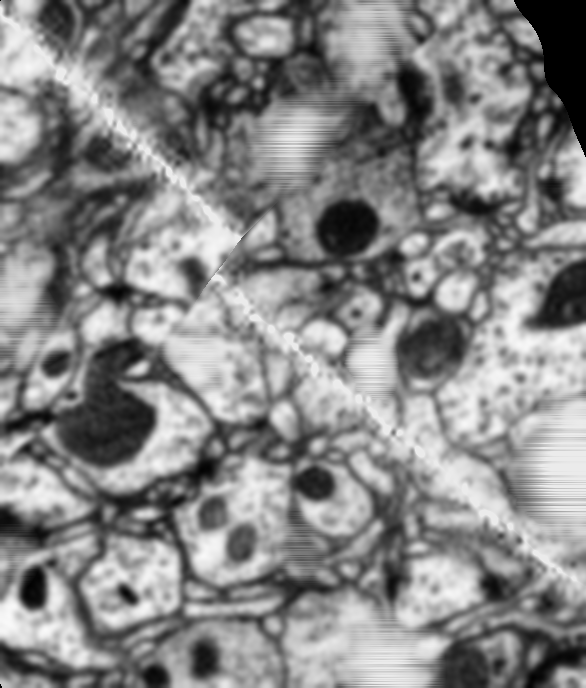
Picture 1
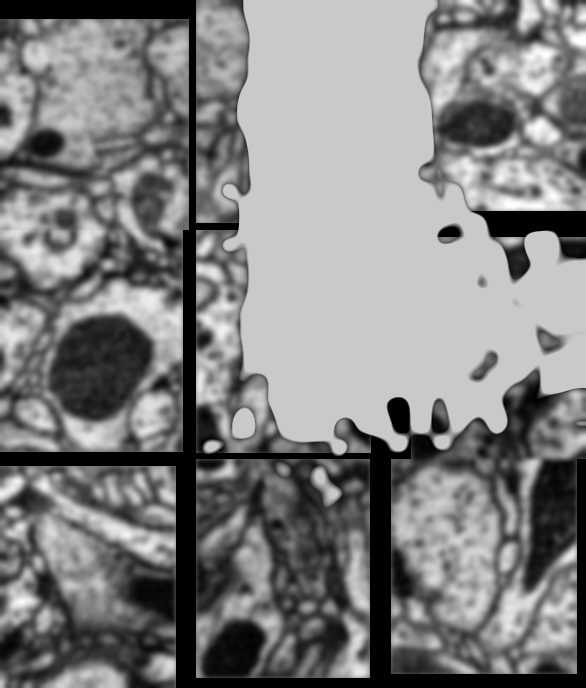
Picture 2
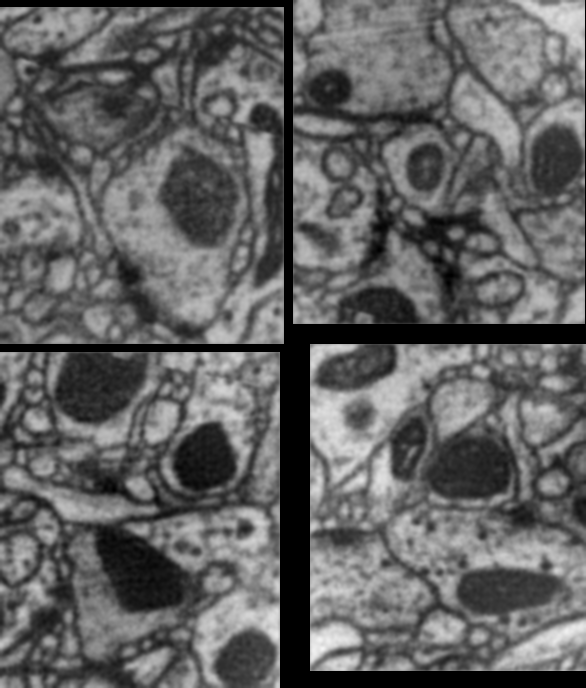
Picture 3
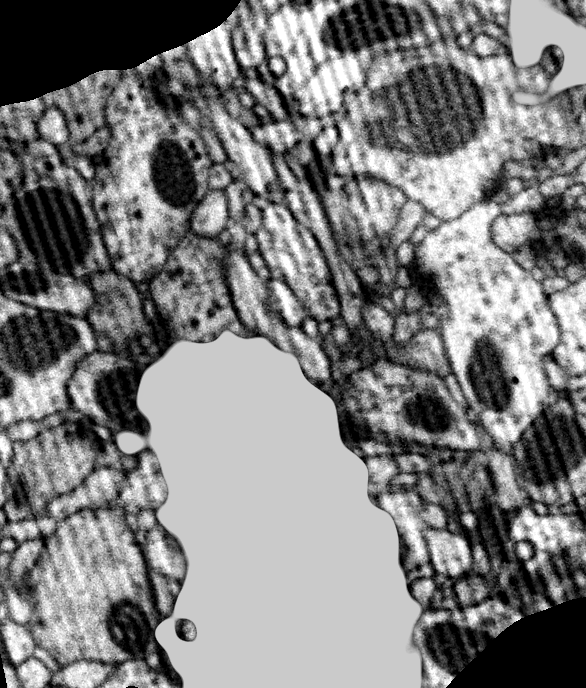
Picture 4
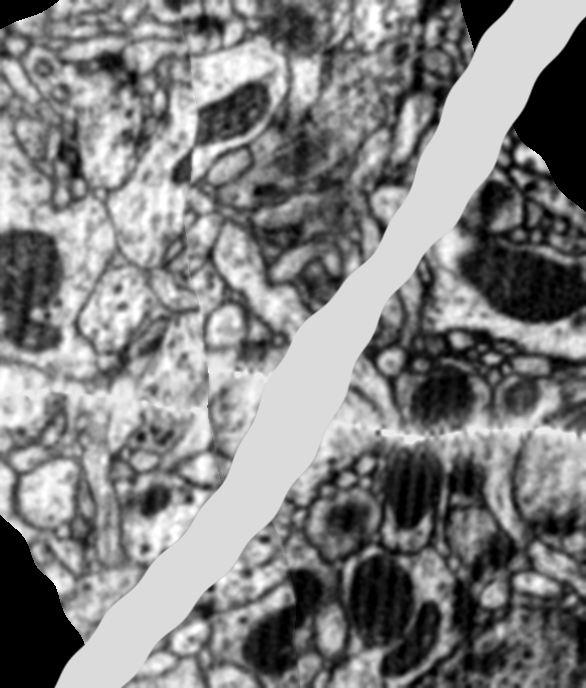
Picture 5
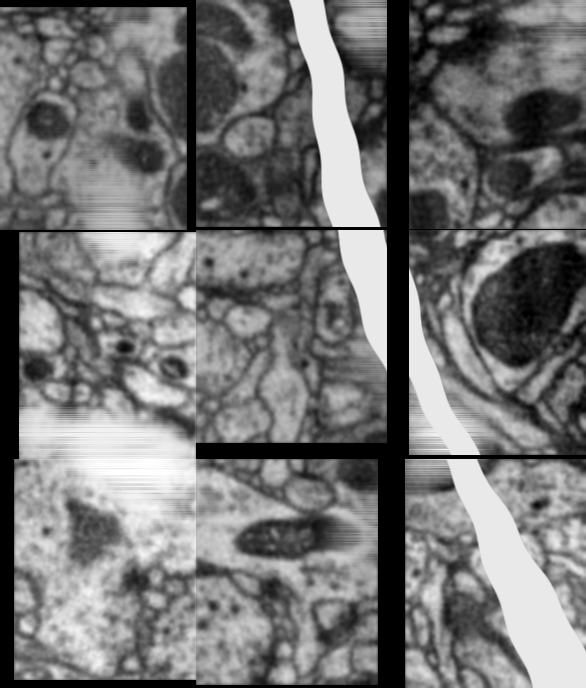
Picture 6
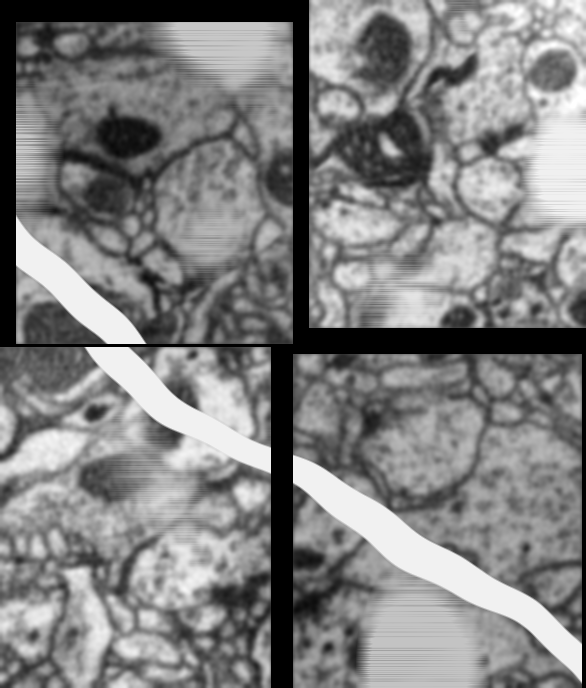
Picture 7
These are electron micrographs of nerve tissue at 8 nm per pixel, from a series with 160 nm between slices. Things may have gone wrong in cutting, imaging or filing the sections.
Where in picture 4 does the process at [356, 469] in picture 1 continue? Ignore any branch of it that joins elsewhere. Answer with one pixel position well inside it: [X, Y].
[11, 360]

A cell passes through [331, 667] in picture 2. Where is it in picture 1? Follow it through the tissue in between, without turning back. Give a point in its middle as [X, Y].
[266, 35]

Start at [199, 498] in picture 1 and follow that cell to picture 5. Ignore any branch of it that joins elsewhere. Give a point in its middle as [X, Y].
[515, 398]

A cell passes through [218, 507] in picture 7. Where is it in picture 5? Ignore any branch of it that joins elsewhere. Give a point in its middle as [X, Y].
[230, 167]

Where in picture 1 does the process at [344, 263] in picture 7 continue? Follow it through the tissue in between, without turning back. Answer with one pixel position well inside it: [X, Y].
[325, 334]

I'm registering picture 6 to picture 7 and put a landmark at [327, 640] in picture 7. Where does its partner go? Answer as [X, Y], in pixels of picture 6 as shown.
[217, 619]

